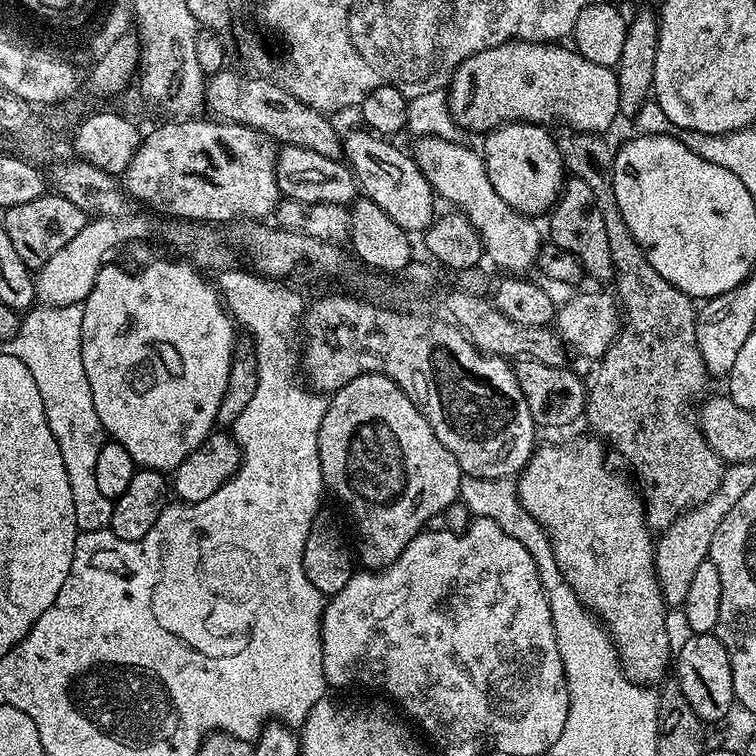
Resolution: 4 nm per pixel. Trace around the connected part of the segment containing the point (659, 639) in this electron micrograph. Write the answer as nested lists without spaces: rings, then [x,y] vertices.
[[[548,444],[545,448],[543,446],[537,447],[532,456],[529,457],[528,464],[518,473],[518,479],[515,481],[516,493],[521,506],[526,510],[526,514],[530,514],[530,518],[534,518],[534,522],[538,522],[538,526],[548,535],[548,541],[554,550],[554,562],[558,562],[558,570],[562,570],[562,578],[566,578],[570,590],[574,590],[576,597],[604,625],[608,635],[612,637],[612,642],[616,645],[616,654],[620,658],[620,665],[626,674],[626,678],[630,678],[634,684],[656,686],[665,679],[664,671],[667,668],[669,671],[670,652],[668,656],[668,628],[664,625],[666,605],[664,595],[660,593],[660,584],[656,580],[654,536],[648,527],[648,521],[644,518],[644,502],[638,495],[637,489],[631,483],[628,485],[622,477],[615,476],[604,465],[604,452],[599,448],[601,445],[596,444],[580,444],[577,448],[559,448],[556,444]]]

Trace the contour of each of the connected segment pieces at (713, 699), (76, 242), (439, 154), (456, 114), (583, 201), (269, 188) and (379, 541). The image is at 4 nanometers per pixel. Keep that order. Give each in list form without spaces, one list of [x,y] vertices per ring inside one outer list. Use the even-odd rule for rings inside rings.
[[[697,632],[687,638],[689,640],[681,646],[680,653],[674,656],[674,679],[680,684],[682,694],[700,721],[723,721],[736,698],[730,654],[726,654],[726,646],[722,646],[722,642],[712,632]]]
[[[129,214],[118,218],[97,216],[84,223],[82,230],[78,230],[78,235],[70,238],[70,242],[66,242],[66,246],[62,246],[62,250],[58,250],[58,254],[54,254],[54,258],[46,261],[35,273],[37,301],[41,305],[50,306],[83,305],[90,290],[94,290],[94,282],[100,271],[117,259],[116,251],[135,240],[147,238],[152,224],[136,215]]]
[[[421,136],[415,141],[414,159],[429,180],[433,193],[441,200],[449,200],[451,207],[465,216],[479,234],[484,256],[492,259],[508,274],[524,274],[536,263],[542,247],[540,232],[533,221],[514,210],[490,186],[490,174],[484,165],[483,155],[456,140],[442,140],[437,136]]]
[[[508,40],[466,58],[456,67],[446,85],[448,109],[457,129],[487,134],[504,124],[552,126],[557,120],[568,130],[607,133],[607,128],[620,116],[620,87],[615,71],[598,66],[598,62],[590,62],[571,47],[564,46],[560,42]]]
[[[572,178],[565,183],[560,196],[547,213],[548,232],[551,243],[557,244],[564,252],[576,256],[581,269],[596,280],[613,279],[610,242],[606,242],[606,226],[596,205],[594,190],[586,182]]]
[[[184,118],[179,122],[168,122],[161,128],[156,128],[152,133],[145,135],[140,142],[140,149],[130,158],[130,166],[122,174],[122,187],[137,205],[149,204],[156,212],[165,212],[168,218],[175,218],[180,222],[212,222],[208,220],[232,220],[235,216],[245,216],[243,219],[248,222],[260,222],[271,217],[275,213],[277,204],[282,199],[282,193],[276,181],[276,153],[273,141],[268,137],[256,132],[253,128],[247,128],[241,124],[229,124],[217,122],[215,119],[207,118]]]
[[[367,372],[366,374],[362,374],[358,378],[354,378],[354,382],[346,382],[346,386],[342,386],[337,392],[331,393],[330,399],[328,401],[328,409],[326,410],[326,414],[322,418],[322,426],[320,427],[320,433],[318,434],[318,454],[320,455],[320,465],[322,466],[322,478],[324,479],[325,489],[329,493],[333,492],[334,495],[337,496],[338,499],[344,503],[344,508],[348,511],[348,516],[352,519],[352,524],[356,527],[356,532],[360,535],[360,548],[358,544],[358,560],[360,560],[365,569],[368,570],[383,570],[388,567],[389,564],[393,564],[394,561],[398,558],[398,554],[402,554],[402,550],[406,550],[406,546],[410,546],[410,542],[413,540],[415,536],[420,535],[421,532],[425,531],[429,527],[428,519],[431,516],[436,516],[439,514],[443,508],[448,508],[452,503],[457,503],[458,497],[460,495],[460,481],[462,479],[462,473],[460,467],[458,466],[458,462],[454,458],[454,454],[450,454],[450,450],[446,450],[446,446],[442,446],[442,442],[438,442],[438,438],[434,438],[434,430],[430,430],[430,422],[426,422],[426,418],[422,418],[422,414],[418,410],[418,406],[414,406],[414,402],[410,402],[410,398],[406,398],[406,394],[401,390],[400,387],[395,384],[390,378],[386,378],[382,374],[374,374],[373,372]]]

